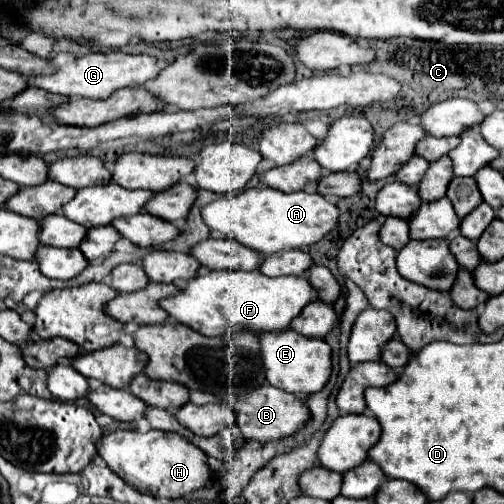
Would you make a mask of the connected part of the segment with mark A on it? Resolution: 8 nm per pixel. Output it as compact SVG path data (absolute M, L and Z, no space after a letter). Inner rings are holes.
M252 187L240 195L220 197L202 207L202 221L226 237L262 253L272 255L284 249L300 249L320 241L338 223L338 207L318 193L282 193L272 187Z

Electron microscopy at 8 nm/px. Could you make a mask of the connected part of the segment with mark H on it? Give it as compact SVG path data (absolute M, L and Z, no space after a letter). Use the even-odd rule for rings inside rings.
M116 429L104 431L100 443L96 445L98 455L106 461L106 465L140 493L176 499L204 487L210 481L206 455L196 445L176 433L156 429L150 429L146 433L140 433L136 429Z

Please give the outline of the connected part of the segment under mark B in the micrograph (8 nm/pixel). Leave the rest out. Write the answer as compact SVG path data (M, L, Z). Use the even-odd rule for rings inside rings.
M270 385L268 387L256 387L250 393L236 397L234 413L236 413L236 423L238 423L244 439L256 439L260 443L296 433L298 429L304 427L304 423L310 417L302 399L298 399L292 393L278 391L276 387L270 387Z

